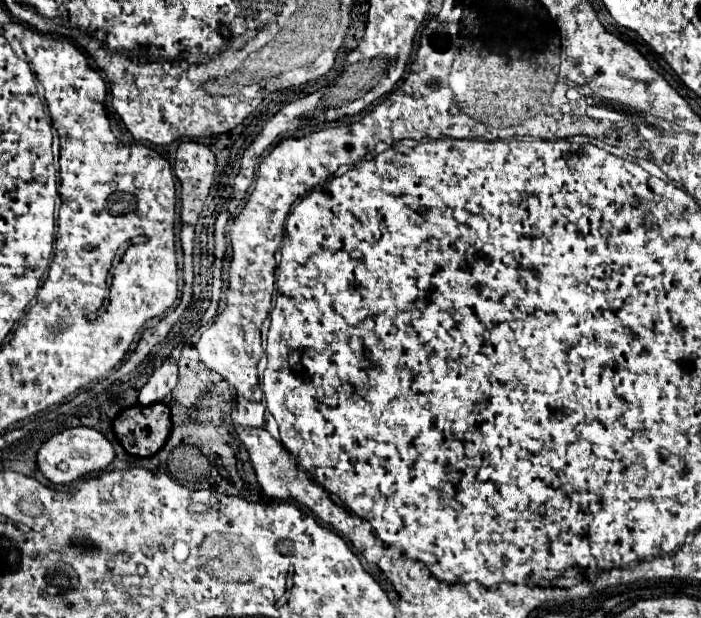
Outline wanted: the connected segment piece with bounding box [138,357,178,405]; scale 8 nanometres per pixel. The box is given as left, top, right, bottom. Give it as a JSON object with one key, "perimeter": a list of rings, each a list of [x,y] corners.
{"perimeter":[[[167,358],[164,363],[152,373],[148,383],[138,393],[140,405],[152,405],[162,401],[178,382],[178,366],[173,358]]]}

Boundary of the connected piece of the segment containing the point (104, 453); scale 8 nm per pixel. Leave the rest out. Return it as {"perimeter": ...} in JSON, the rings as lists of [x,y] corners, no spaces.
{"perimeter":[[[90,427],[66,429],[62,433],[50,437],[46,443],[42,443],[42,447],[36,453],[38,469],[52,483],[76,481],[76,479],[80,479],[84,475],[106,469],[112,461],[114,461],[114,447],[110,445],[110,441],[100,431],[90,429]]]}

